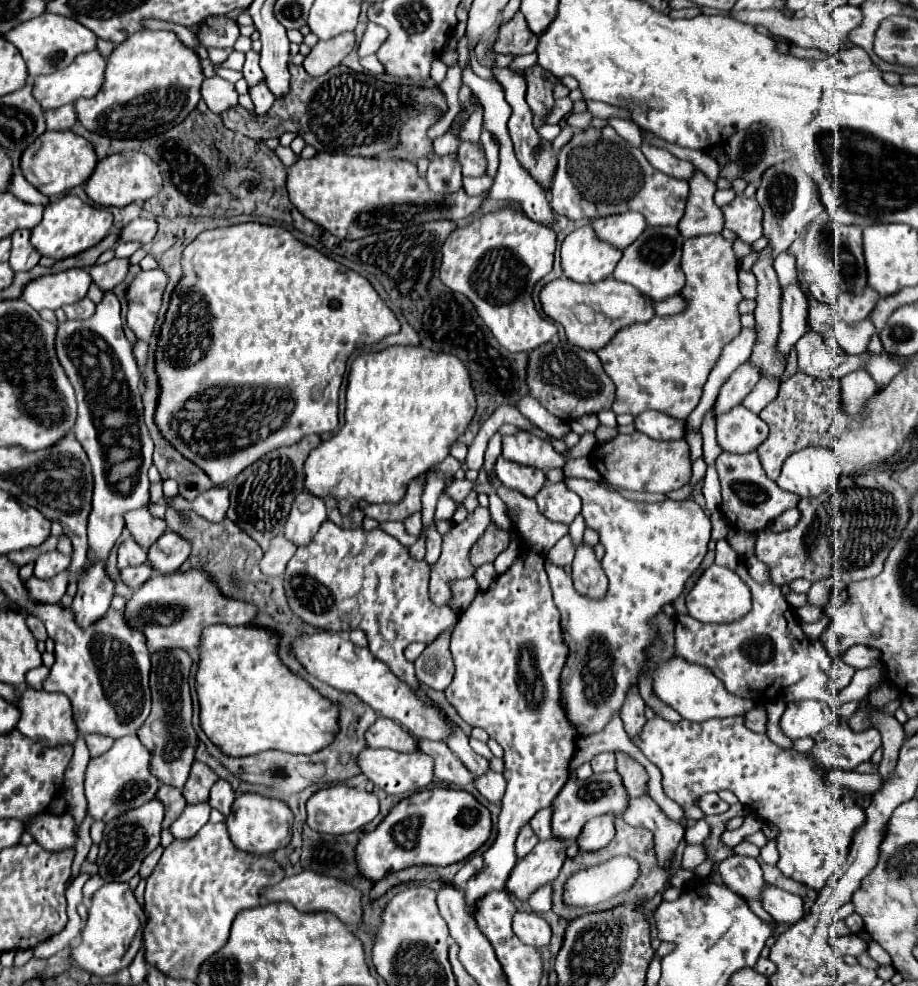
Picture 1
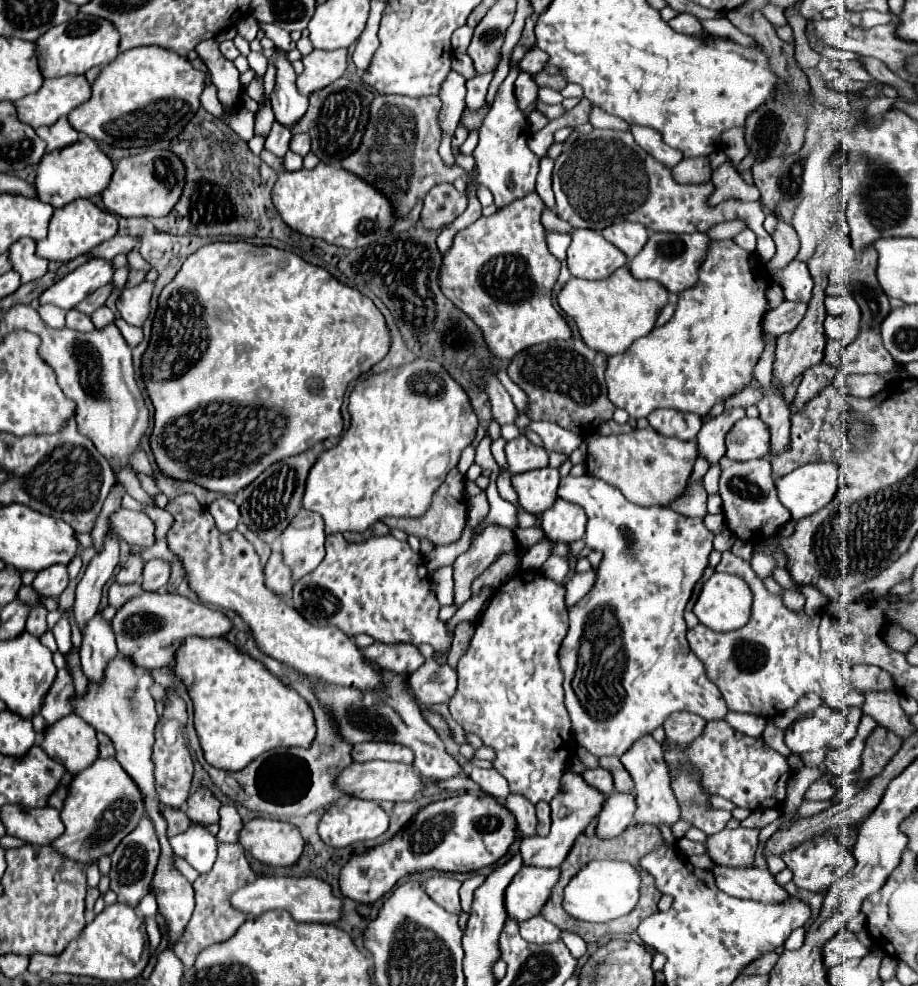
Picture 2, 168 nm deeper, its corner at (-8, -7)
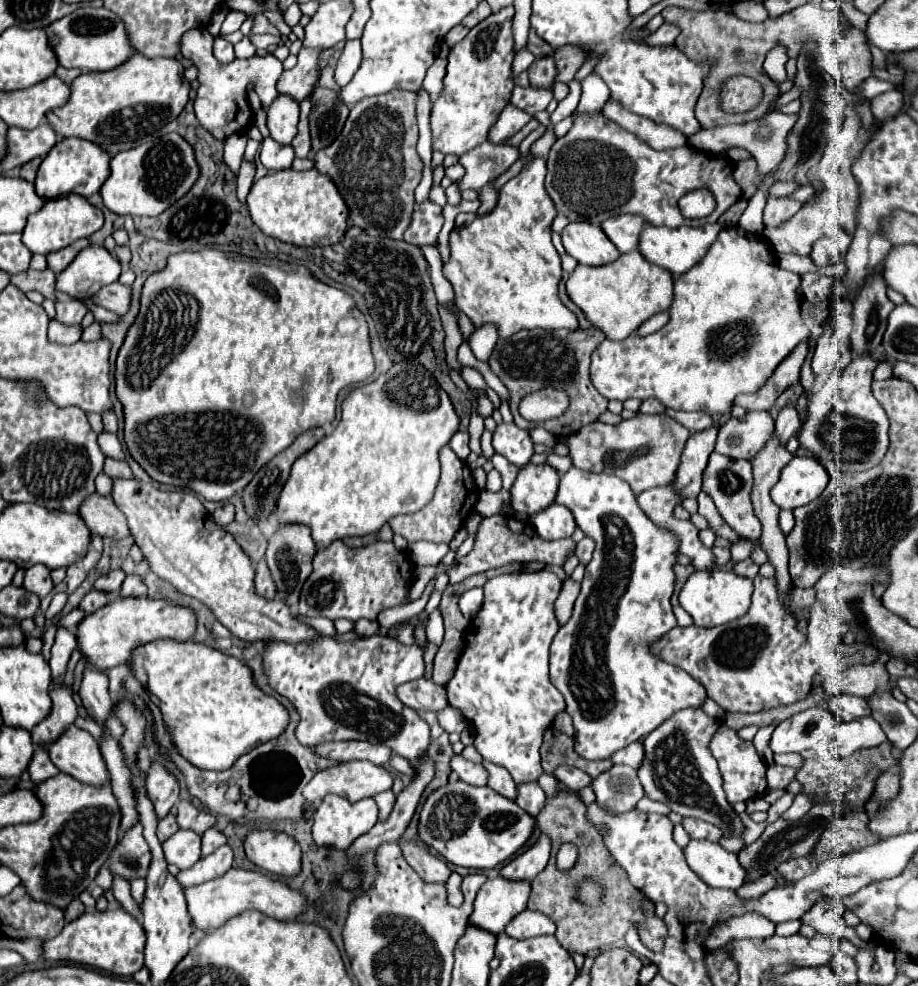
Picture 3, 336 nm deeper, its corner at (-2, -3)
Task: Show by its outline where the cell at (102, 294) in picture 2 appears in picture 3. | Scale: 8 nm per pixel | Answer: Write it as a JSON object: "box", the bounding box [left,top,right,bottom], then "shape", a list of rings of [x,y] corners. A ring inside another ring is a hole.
{"box":[56,298,88,324],"shape":[[[58,298],[56,300],[56,320],[64,322],[64,324],[82,322],[86,312],[88,312],[88,308],[82,300],[74,300],[74,298]]]}

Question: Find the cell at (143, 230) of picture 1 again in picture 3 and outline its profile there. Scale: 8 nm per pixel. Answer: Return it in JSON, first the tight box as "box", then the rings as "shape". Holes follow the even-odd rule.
{"box":[46,240,92,274],"shape":[[[76,240],[74,244],[66,246],[64,250],[56,250],[56,252],[52,252],[52,254],[48,254],[48,256],[46,256],[46,258],[48,258],[48,266],[50,266],[56,274],[60,274],[60,272],[76,258],[76,254],[78,254],[82,248],[86,248],[86,246],[92,246],[92,242],[90,242],[90,240]]]}

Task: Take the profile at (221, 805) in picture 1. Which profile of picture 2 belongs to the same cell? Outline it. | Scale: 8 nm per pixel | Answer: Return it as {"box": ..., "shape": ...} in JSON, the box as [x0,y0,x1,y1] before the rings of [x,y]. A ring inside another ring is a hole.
{"box":[216,806,242,842],"shape":[[[234,806],[220,808],[220,830],[216,834],[218,842],[238,842],[238,832],[242,830],[242,820]]]}

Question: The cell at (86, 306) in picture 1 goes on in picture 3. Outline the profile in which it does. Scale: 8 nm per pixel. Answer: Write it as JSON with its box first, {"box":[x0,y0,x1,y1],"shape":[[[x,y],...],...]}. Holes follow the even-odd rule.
{"box":[48,320,82,344],"shape":[[[50,320],[50,328],[48,328],[48,338],[52,342],[58,342],[58,344],[74,344],[78,342],[82,336],[82,326],[76,324],[76,326],[64,326],[62,322],[56,322],[56,320]]]}

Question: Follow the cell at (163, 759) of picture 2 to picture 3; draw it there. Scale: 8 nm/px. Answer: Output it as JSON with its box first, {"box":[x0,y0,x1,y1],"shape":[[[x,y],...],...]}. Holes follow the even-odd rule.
{"box":[146,762,180,818],"shape":[[[152,762],[146,778],[146,790],[154,802],[158,818],[164,818],[180,798],[180,784],[176,776],[160,762]]]}

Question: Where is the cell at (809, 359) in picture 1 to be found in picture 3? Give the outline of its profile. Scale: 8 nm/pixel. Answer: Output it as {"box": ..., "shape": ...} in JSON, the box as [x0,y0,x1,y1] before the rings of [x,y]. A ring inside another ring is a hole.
{"box":[776,402,800,444],"shape":[[[796,402],[794,404],[786,404],[778,418],[776,418],[776,434],[780,438],[782,444],[788,442],[788,438],[800,428],[800,420],[798,420],[798,412],[796,412]]]}

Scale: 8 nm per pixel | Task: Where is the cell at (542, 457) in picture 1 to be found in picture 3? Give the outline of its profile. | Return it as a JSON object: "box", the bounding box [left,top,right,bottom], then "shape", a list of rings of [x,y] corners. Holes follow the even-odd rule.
{"box":[492,424,534,468],"shape":[[[498,424],[494,430],[492,446],[498,454],[502,454],[510,464],[524,468],[532,454],[534,454],[534,444],[528,436],[528,430],[520,430],[516,424]]]}

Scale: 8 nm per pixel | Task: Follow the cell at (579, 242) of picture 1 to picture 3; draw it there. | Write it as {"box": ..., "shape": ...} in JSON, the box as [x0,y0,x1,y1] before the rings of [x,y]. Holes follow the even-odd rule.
{"box":[562,222,620,266],"shape":[[[570,222],[562,230],[562,242],[566,254],[586,266],[604,266],[620,256],[618,248],[608,240],[602,228],[588,222]]]}

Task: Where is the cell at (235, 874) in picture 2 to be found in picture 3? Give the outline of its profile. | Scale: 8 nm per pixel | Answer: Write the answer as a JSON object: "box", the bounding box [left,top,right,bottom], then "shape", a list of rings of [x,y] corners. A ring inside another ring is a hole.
{"box":[176,844,234,888],"shape":[[[224,844],[218,850],[214,850],[210,856],[200,858],[190,870],[182,870],[176,878],[184,888],[204,884],[212,878],[218,878],[220,874],[226,874],[228,868],[232,868],[232,860],[234,860],[232,848]]]}

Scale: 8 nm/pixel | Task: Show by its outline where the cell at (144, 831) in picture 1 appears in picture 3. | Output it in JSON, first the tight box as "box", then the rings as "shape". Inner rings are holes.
{"box":[108,824,150,882],"shape":[[[136,824],[114,846],[108,860],[108,868],[112,870],[112,874],[132,882],[136,878],[146,878],[148,866],[150,866],[150,848],[142,836],[142,826]]]}

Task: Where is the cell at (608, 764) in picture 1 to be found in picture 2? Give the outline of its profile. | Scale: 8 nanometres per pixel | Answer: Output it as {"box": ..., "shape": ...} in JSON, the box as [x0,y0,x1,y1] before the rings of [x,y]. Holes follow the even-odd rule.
{"box":[582,768,614,796],"shape":[[[596,768],[596,770],[586,770],[582,774],[582,778],[594,786],[596,790],[600,790],[604,796],[608,796],[610,792],[614,792],[614,784],[612,784],[612,778],[610,778],[610,772],[608,770],[602,770],[602,768]]]}

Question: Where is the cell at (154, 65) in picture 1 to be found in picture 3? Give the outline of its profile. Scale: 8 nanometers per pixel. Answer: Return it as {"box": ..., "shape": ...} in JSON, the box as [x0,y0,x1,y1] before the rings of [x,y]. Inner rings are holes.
{"box":[46,54,190,146],"shape":[[[132,54],[124,64],[106,72],[86,72],[80,74],[72,84],[70,100],[56,110],[46,114],[48,122],[56,130],[56,134],[70,138],[78,136],[90,140],[100,146],[108,146],[114,142],[136,142],[148,134],[154,134],[168,122],[176,120],[188,102],[190,82],[184,78],[184,66],[176,58],[144,58],[142,54]]]}

